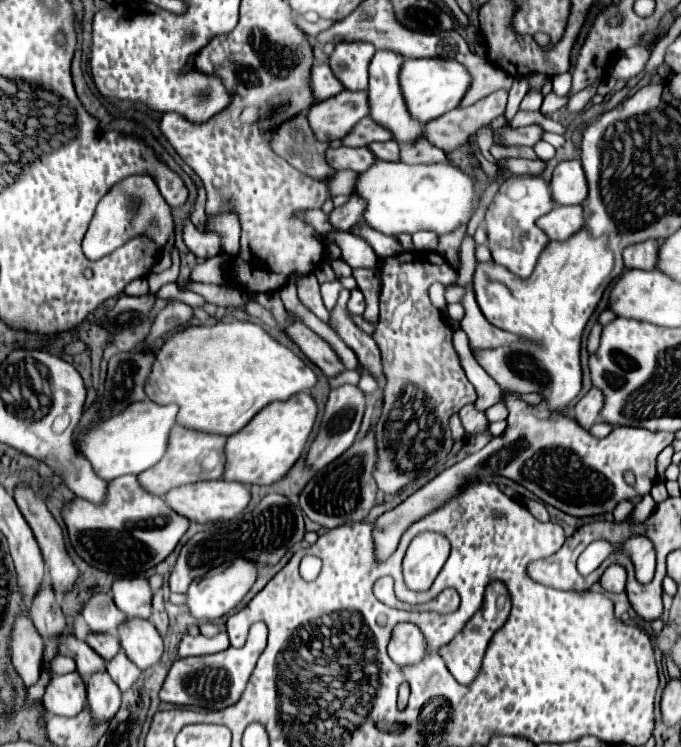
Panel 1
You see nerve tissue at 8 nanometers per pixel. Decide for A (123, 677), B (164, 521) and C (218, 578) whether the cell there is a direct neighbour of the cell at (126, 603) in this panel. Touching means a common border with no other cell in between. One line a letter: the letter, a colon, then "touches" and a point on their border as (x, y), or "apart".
A: apart
B: touches (127, 577)
C: apart

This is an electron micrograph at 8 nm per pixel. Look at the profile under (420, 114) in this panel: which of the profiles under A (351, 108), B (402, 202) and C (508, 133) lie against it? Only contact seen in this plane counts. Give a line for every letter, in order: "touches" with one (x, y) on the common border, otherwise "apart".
A: apart
B: apart
C: apart

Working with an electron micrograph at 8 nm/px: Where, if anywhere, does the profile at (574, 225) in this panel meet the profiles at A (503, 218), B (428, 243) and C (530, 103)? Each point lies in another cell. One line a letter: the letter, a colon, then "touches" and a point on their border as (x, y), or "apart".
A: touches (541, 227)
B: apart
C: apart

